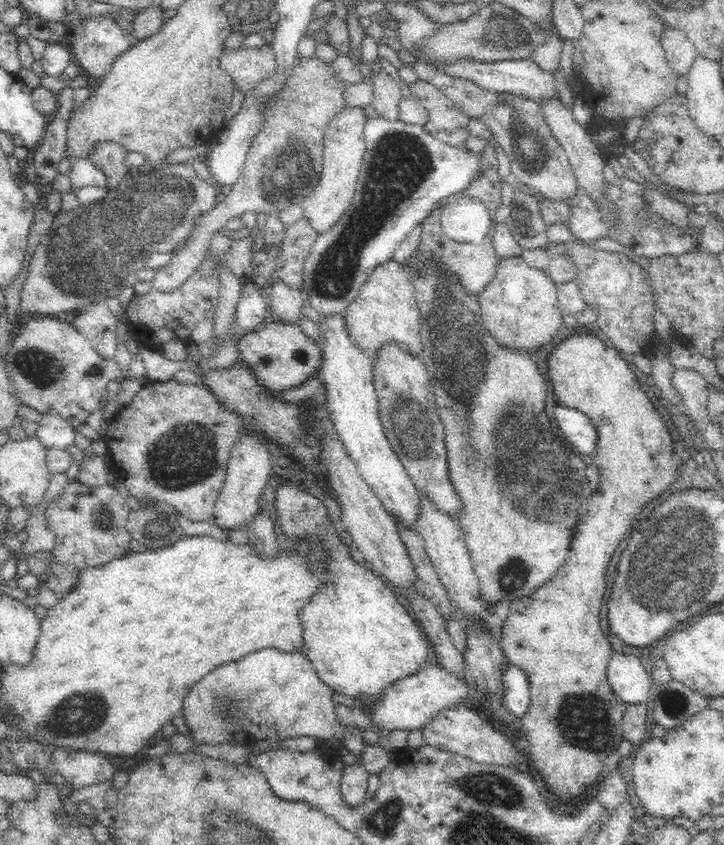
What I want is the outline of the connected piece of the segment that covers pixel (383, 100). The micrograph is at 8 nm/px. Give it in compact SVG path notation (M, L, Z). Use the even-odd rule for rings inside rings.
M380 72L372 80L371 106L378 117L385 120L400 120L400 103L404 97L400 93L400 87L388 73Z

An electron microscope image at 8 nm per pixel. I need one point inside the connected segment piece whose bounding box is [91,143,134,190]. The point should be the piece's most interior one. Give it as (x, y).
(109, 157)

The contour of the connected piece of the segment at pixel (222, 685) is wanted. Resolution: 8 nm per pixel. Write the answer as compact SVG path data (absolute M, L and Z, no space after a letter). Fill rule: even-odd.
M261 648L204 676L188 694L182 713L190 725L192 741L206 739L210 745L217 745L309 736L328 742L336 736L344 738L343 747L361 754L366 746L362 730L340 725L334 714L332 693L332 687L319 677L304 648L290 652Z

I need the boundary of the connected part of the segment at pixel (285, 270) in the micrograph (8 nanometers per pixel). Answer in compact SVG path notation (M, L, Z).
M304 216L290 225L283 223L282 225L284 225L284 238L280 240L280 244L273 245L274 269L268 274L266 282L259 287L260 294L268 299L276 285L296 290L302 288L304 260L312 242L319 235L312 231Z

